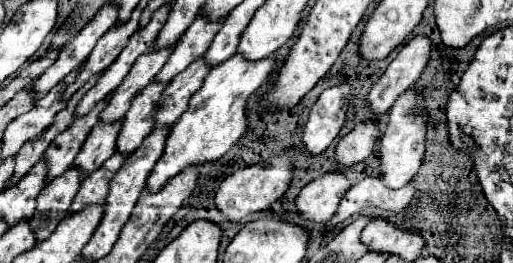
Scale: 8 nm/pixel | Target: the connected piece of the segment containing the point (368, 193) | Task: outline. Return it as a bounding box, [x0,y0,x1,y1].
[328,176,416,226]

